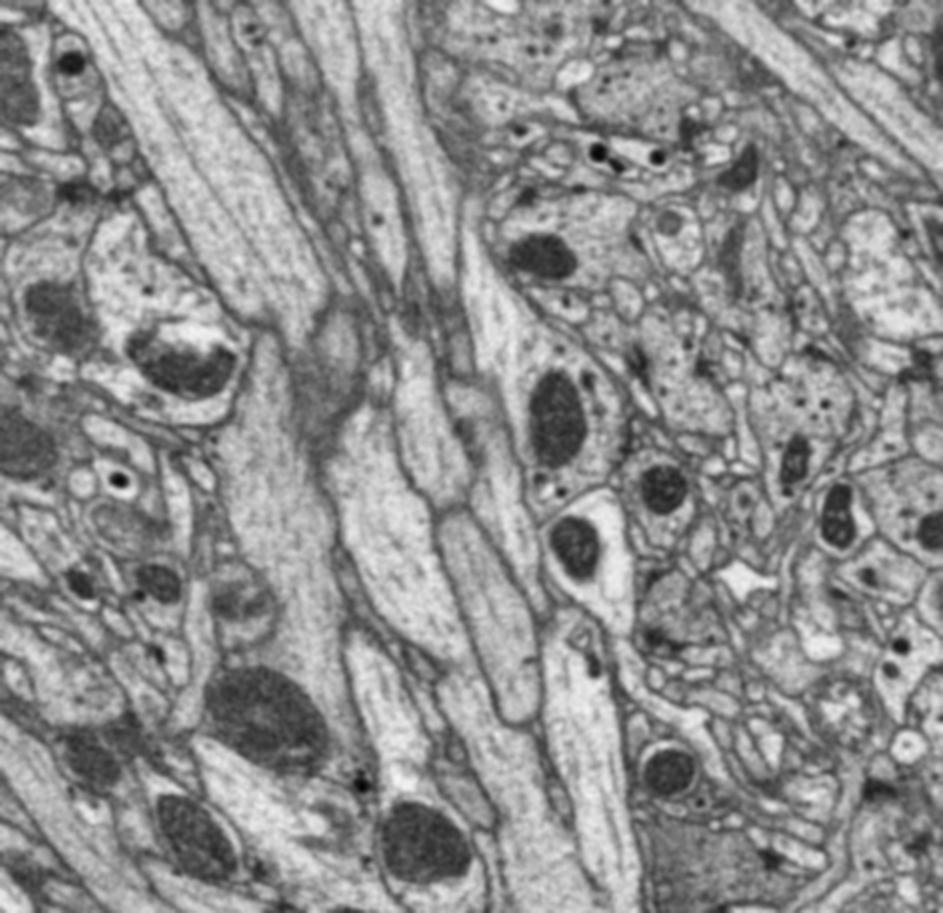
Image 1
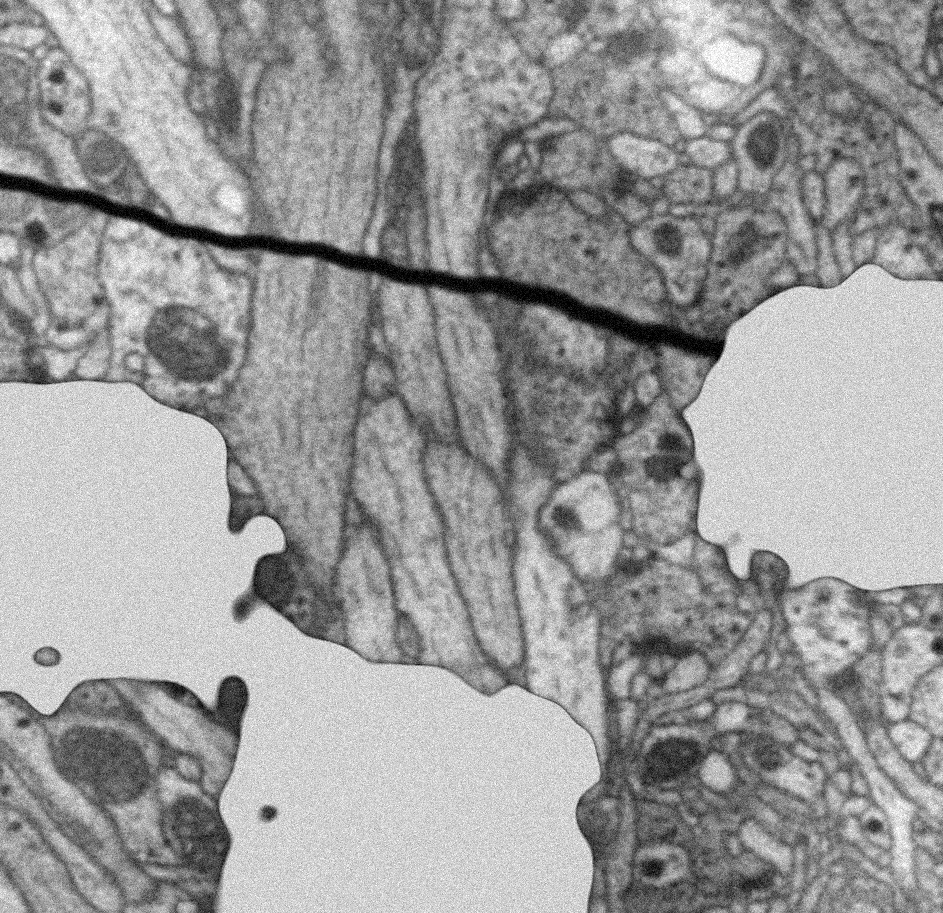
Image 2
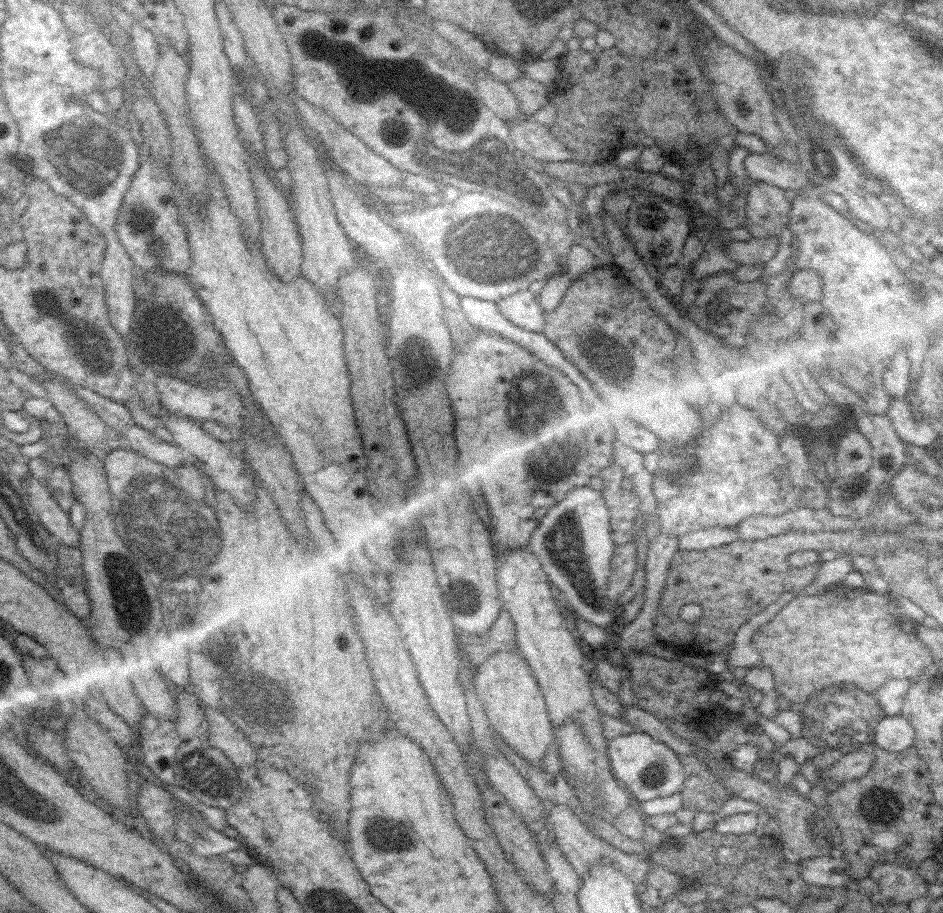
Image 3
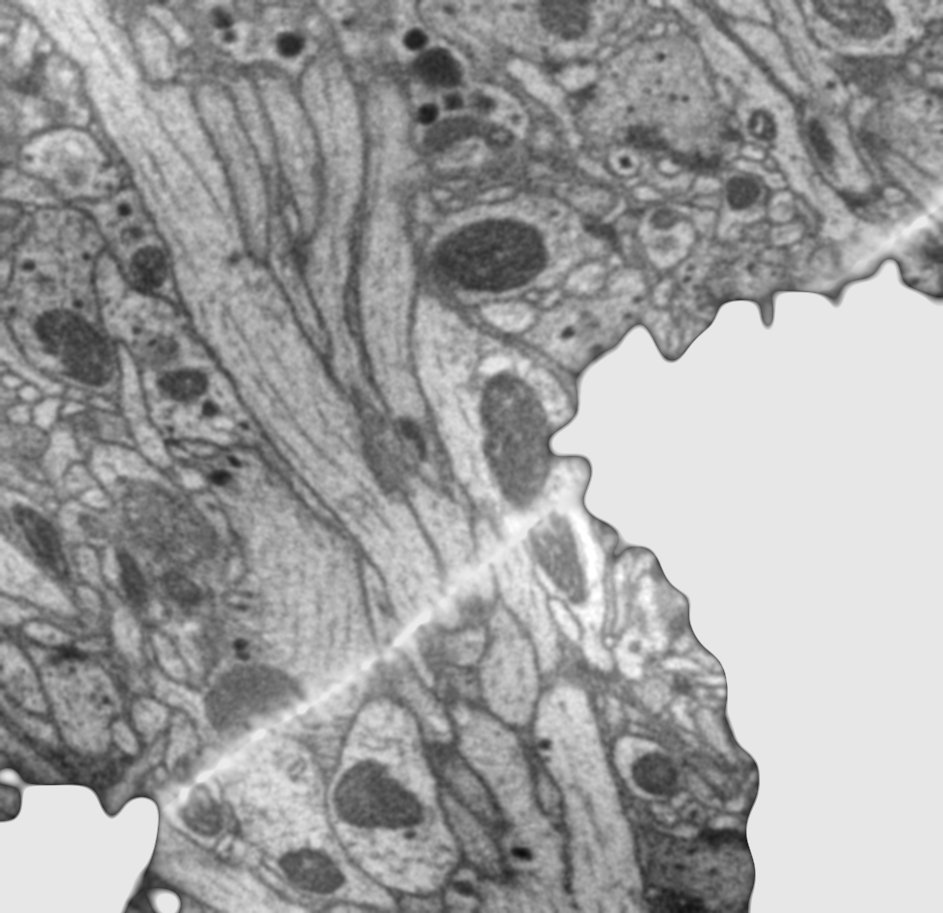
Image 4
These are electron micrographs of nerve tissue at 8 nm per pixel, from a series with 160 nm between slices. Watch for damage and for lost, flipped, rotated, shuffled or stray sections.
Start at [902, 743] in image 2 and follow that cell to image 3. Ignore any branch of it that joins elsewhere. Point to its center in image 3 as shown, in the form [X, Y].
[896, 734]

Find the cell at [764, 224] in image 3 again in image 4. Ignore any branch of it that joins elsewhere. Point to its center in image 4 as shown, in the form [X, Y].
[781, 210]

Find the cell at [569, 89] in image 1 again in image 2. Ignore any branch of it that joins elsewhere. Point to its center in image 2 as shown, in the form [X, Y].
[567, 46]

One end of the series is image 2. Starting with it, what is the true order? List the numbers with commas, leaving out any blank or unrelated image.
2, 1, 4, 3

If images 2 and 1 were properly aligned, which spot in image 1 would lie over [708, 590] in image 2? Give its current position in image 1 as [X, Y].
[712, 601]

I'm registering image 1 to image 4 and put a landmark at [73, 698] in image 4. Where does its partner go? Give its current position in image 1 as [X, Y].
[66, 698]

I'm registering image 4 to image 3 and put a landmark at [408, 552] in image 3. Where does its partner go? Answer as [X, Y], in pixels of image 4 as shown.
[416, 588]

